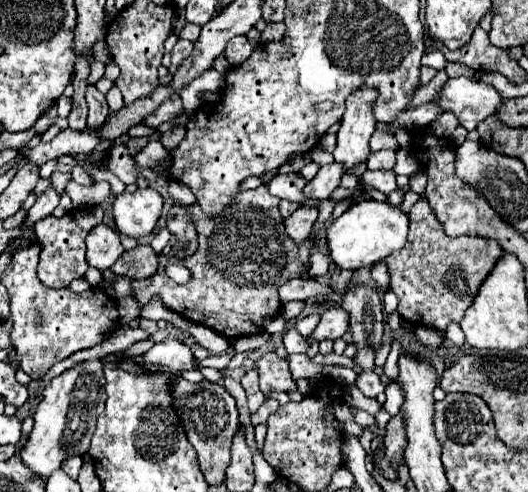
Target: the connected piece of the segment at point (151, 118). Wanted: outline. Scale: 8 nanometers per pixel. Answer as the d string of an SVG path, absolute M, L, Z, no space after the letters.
M171 93L151 115L147 115L141 123L147 127L159 127L165 121L175 119L175 115L179 115L183 111L181 107L181 97L177 93Z

